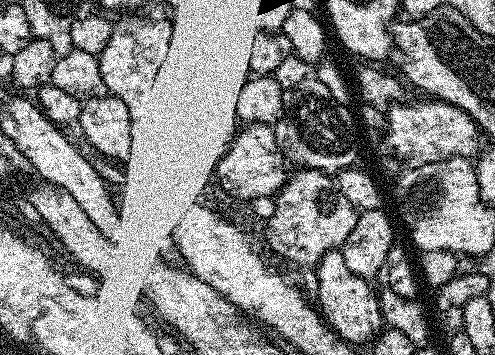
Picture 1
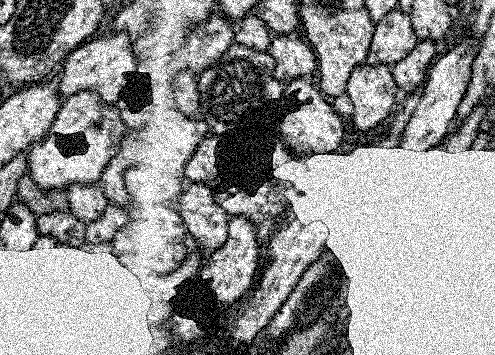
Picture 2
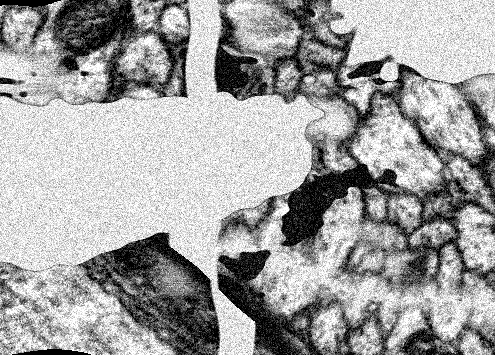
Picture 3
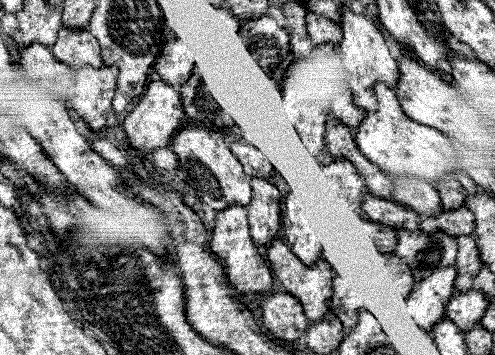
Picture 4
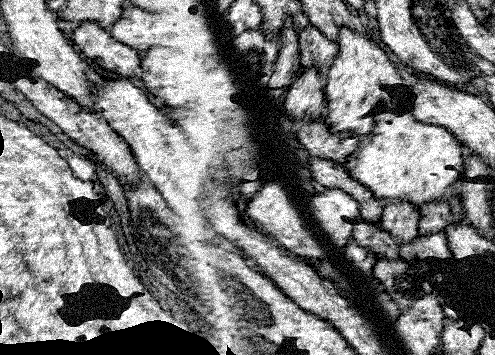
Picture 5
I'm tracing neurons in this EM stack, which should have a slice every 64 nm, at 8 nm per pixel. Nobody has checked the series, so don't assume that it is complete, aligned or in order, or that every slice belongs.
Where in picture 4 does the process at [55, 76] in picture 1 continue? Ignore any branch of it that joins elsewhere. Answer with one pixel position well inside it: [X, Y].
[77, 48]

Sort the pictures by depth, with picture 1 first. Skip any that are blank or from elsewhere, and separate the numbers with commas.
1, 2, 3, 5, 4

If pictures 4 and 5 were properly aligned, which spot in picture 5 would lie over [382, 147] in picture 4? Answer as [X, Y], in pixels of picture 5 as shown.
[374, 163]

